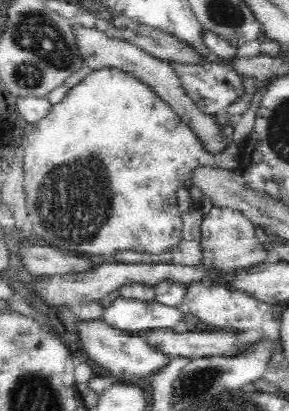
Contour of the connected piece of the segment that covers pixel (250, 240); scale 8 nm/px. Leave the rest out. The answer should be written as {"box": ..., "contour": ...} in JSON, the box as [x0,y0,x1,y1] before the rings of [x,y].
{"box":[202,206,266,271],"contour":[[[213,206],[208,213],[204,214],[202,248],[204,248],[203,263],[219,271],[255,267],[255,265],[266,261],[266,253],[261,251],[259,242],[255,237],[255,226],[242,213],[230,207]]]}

